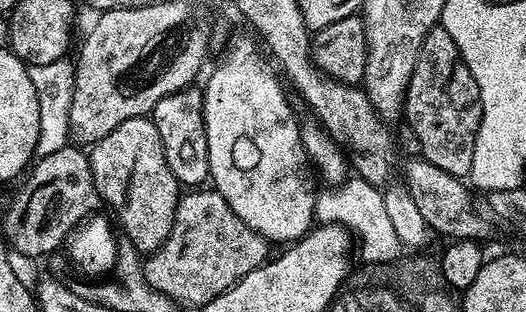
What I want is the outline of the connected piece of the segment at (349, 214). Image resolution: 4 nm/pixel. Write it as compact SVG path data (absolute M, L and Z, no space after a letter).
M349 177L338 185L324 186L315 196L315 217L320 224L338 223L347 228L357 240L357 255L363 258L364 264L388 263L404 254L405 248L385 209L383 191L369 181Z

